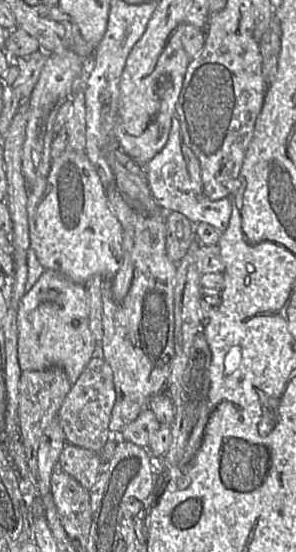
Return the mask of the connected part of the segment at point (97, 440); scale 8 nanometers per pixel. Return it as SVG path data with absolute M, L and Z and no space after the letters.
M92 357L82 374L72 385L57 417L63 428L67 443L100 452L111 434L109 423L116 400L113 372L103 357Z

